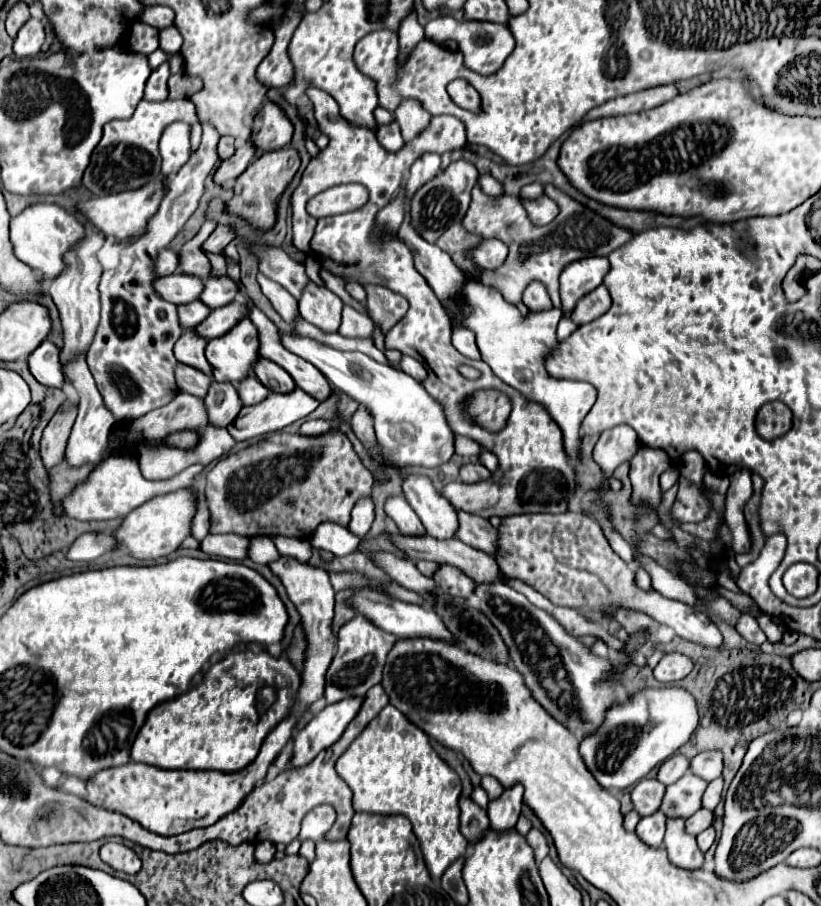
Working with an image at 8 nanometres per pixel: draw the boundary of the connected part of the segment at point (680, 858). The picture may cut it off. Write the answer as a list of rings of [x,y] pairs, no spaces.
[[[669,818],[665,832],[665,848],[669,860],[687,870],[695,870],[703,866],[703,852],[699,850],[695,836],[685,832],[685,818]]]

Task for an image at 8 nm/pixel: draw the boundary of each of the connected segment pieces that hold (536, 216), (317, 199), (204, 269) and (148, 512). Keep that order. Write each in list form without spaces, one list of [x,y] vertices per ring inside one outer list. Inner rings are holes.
[[[543,194],[541,198],[531,200],[531,202],[521,198],[521,204],[523,204],[523,208],[527,210],[527,214],[529,214],[531,222],[533,222],[533,224],[537,224],[537,226],[549,224],[549,222],[559,214],[557,204],[555,204],[549,196],[545,196],[545,194]]]
[[[354,183],[354,186],[336,186],[313,196],[307,202],[307,212],[313,218],[325,218],[343,214],[347,210],[357,210],[368,199],[368,191],[359,183]]]
[[[205,221],[201,230],[197,232],[197,236],[181,246],[181,250],[179,250],[179,258],[181,258],[179,268],[181,268],[181,272],[187,272],[187,274],[193,274],[193,276],[199,276],[199,278],[209,278],[211,276],[213,268],[211,268],[207,256],[201,252],[201,246],[216,226],[215,221]]]
[[[181,488],[177,492],[157,496],[131,514],[127,514],[121,526],[113,532],[117,546],[125,546],[129,554],[137,560],[155,560],[171,554],[189,536],[191,518],[195,514],[195,494],[193,488]]]

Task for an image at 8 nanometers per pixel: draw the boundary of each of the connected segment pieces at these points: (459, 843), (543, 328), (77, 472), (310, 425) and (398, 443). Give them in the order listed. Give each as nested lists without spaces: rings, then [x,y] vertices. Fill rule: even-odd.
[[[385,706],[379,718],[375,718],[351,742],[351,746],[337,760],[335,770],[353,790],[355,812],[403,814],[411,820],[413,832],[417,828],[417,840],[421,844],[431,880],[439,884],[439,878],[449,862],[463,856],[469,846],[465,836],[459,832],[461,780],[457,772],[437,756],[429,744],[429,736],[421,728],[411,724],[413,730],[407,734],[409,724],[399,710]],[[393,726],[399,726],[399,730],[405,732],[399,732]]]
[[[463,272],[465,284],[457,298],[459,302],[459,322],[463,328],[475,332],[477,348],[481,352],[481,360],[489,364],[493,374],[497,374],[505,384],[519,390],[529,402],[541,402],[541,406],[549,412],[549,416],[559,424],[565,440],[565,452],[571,460],[579,456],[579,428],[587,412],[595,402],[595,390],[587,382],[577,380],[557,380],[545,374],[543,356],[557,344],[555,328],[561,320],[561,310],[539,310],[523,316],[517,306],[505,302],[497,288],[483,284],[477,276]]]
[[[66,458],[63,462],[49,472],[51,478],[51,498],[55,502],[55,510],[63,512],[61,506],[61,498],[69,492],[69,486],[73,486],[73,482],[77,482],[77,478],[85,478],[85,474],[90,474],[99,464],[83,464],[79,468],[73,468],[67,464]]]
[[[309,420],[309,422],[301,424],[299,434],[303,434],[303,436],[323,436],[329,430],[331,430],[331,426],[329,426],[327,420]]]
[[[281,334],[281,344],[289,352],[311,362],[333,386],[371,410],[377,440],[383,446],[385,456],[399,468],[411,464],[437,468],[453,456],[453,432],[445,422],[441,406],[425,392],[421,382],[409,374],[379,364],[361,352],[341,352],[299,334]]]

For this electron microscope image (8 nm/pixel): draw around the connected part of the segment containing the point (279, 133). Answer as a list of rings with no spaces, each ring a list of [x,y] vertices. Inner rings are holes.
[[[265,102],[255,116],[251,142],[257,142],[259,150],[269,152],[287,146],[291,142],[291,136],[293,124],[287,114],[275,102]]]

